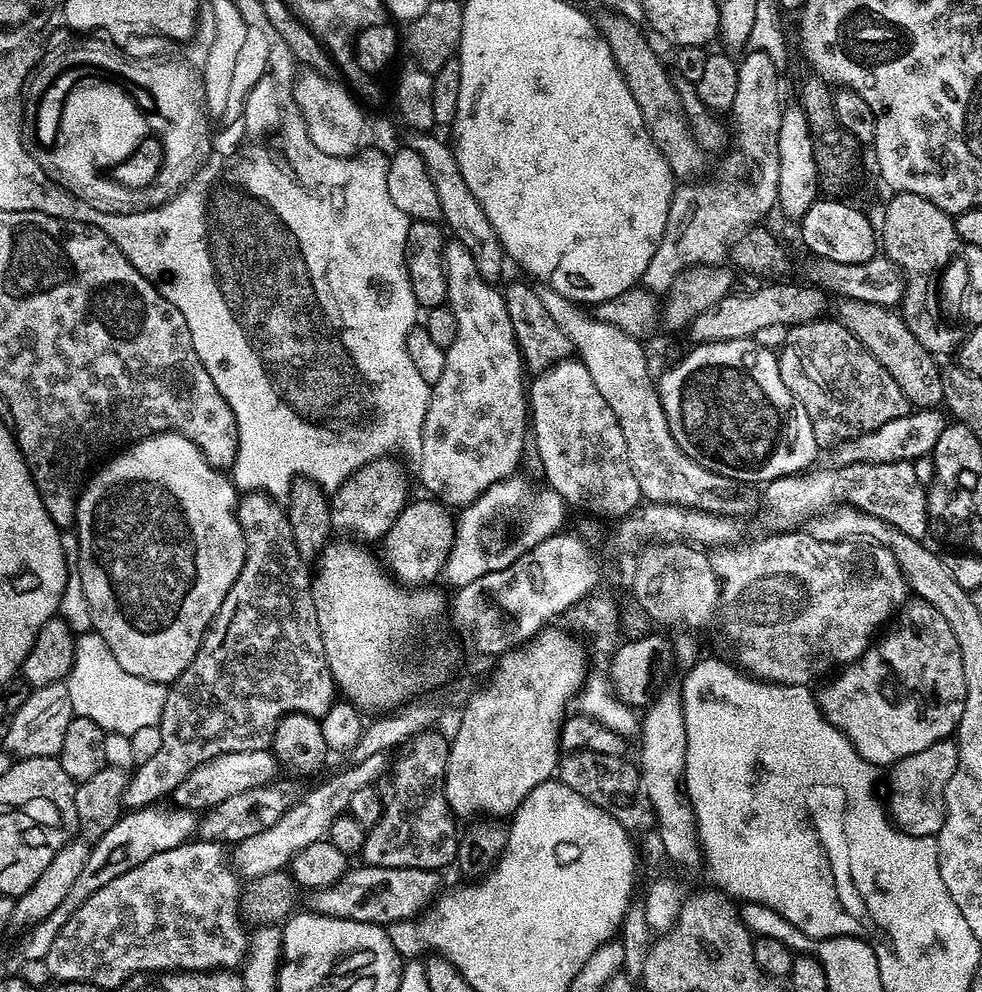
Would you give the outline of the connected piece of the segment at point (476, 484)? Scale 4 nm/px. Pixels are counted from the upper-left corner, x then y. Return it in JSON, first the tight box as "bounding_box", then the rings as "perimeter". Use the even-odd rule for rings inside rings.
{"bounding_box":[418,240,530,510],"perimeter":[[[455,240],[449,241],[445,245],[444,269],[447,274],[446,304],[447,307],[454,310],[454,319],[458,321],[458,338],[446,349],[446,370],[442,370],[442,378],[438,378],[438,382],[431,385],[432,397],[426,410],[426,422],[422,426],[422,450],[418,457],[418,463],[420,463],[420,484],[428,491],[425,493],[429,497],[439,500],[449,509],[459,510],[465,508],[470,502],[474,502],[474,498],[478,498],[487,488],[494,486],[494,482],[502,482],[508,476],[517,475],[519,468],[516,467],[522,464],[522,457],[526,452],[524,439],[527,441],[530,436],[529,397],[526,395],[526,379],[524,380],[526,365],[524,357],[520,354],[520,348],[516,344],[514,326],[510,326],[510,314],[506,314],[506,302],[503,293],[495,285],[485,282],[478,272],[476,261],[470,255],[470,250]]]}

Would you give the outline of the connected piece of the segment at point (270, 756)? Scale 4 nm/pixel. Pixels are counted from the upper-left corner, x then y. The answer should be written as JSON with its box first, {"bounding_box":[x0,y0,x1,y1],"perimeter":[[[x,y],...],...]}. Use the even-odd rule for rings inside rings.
{"bounding_box":[170,750,278,814],"perimeter":[[[238,750],[237,752],[224,752],[221,756],[215,756],[207,760],[202,766],[198,766],[171,792],[170,796],[179,807],[190,808],[200,814],[205,810],[218,806],[218,802],[226,802],[230,794],[242,794],[242,790],[250,790],[258,786],[266,786],[277,779],[276,768],[278,761],[271,750]]]}

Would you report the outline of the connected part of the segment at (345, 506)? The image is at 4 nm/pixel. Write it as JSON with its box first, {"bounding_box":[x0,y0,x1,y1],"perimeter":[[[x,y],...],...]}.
{"bounding_box":[328,458,410,542],"perimeter":[[[381,458],[362,466],[342,485],[331,493],[328,509],[333,529],[345,532],[345,537],[356,542],[383,541],[384,535],[394,526],[394,518],[410,502],[408,476],[396,458]]]}

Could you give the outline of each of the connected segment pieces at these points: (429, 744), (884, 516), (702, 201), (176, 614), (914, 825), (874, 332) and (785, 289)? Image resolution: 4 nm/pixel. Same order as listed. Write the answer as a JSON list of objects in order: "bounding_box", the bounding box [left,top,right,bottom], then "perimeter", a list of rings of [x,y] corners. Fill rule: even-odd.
[{"bounding_box":[362,731,458,870],"perimeter":[[[436,731],[420,732],[399,749],[400,757],[394,760],[396,781],[392,784],[397,796],[385,803],[382,818],[367,829],[362,849],[365,865],[444,870],[455,861],[458,822],[444,793],[450,740]]]},{"bounding_box":[763,460,929,540],"perimeter":[[[904,460],[829,467],[821,472],[808,470],[795,476],[783,476],[763,485],[764,512],[773,524],[773,529],[792,530],[813,516],[819,516],[821,512],[831,512],[837,506],[847,506],[872,514],[874,518],[884,520],[915,540],[924,540],[929,535],[928,493],[925,484],[918,482],[911,462]]]},{"bounding_box":[642,50,782,294],"perimeter":[[[755,50],[747,53],[749,56],[737,63],[738,70],[738,94],[734,94],[734,106],[730,113],[730,132],[734,137],[734,148],[740,151],[740,156],[725,155],[724,161],[720,164],[720,184],[704,184],[705,182],[684,182],[673,191],[672,201],[670,202],[670,214],[666,218],[666,230],[662,242],[658,242],[658,250],[654,250],[654,258],[650,258],[650,266],[646,266],[646,274],[642,281],[643,287],[647,288],[653,294],[667,293],[671,288],[672,283],[682,275],[683,272],[688,271],[689,268],[697,266],[720,266],[729,259],[730,249],[733,244],[738,244],[741,238],[748,233],[748,229],[759,225],[760,220],[767,214],[771,208],[775,209],[778,204],[778,130],[780,129],[780,114],[782,111],[782,103],[780,104],[780,80],[776,77],[776,68],[778,68],[777,61],[772,60],[766,54],[757,52]]]},{"bounding_box":[74,432,246,686],"perimeter":[[[157,432],[155,436],[147,436],[145,440],[138,440],[135,444],[129,444],[123,450],[117,451],[104,463],[99,465],[100,476],[89,475],[88,485],[86,480],[76,497],[74,531],[78,538],[78,565],[74,571],[82,578],[82,590],[86,590],[86,602],[90,606],[93,629],[102,636],[110,653],[118,660],[118,665],[126,670],[126,674],[138,675],[152,683],[168,686],[175,677],[184,673],[190,662],[194,662],[200,643],[204,641],[205,632],[215,621],[230,586],[238,578],[244,565],[246,538],[236,517],[238,489],[221,469],[215,468],[205,458],[202,450],[198,450],[198,446],[190,442],[190,438],[180,432]]]},{"bounding_box":[886,739,958,836],"perimeter":[[[955,739],[939,740],[934,746],[926,746],[926,750],[916,750],[897,764],[891,765],[888,772],[888,800],[886,796],[886,811],[888,819],[900,829],[901,832],[911,836],[935,836],[942,830],[942,822],[946,818],[946,802],[944,791],[946,782],[950,782],[950,774],[958,766],[958,750]]]},{"bounding_box":[834,299,944,409],"perimeter":[[[841,299],[839,303],[834,312],[835,319],[846,326],[846,330],[850,330],[850,334],[854,334],[854,338],[858,338],[858,342],[874,354],[874,358],[878,358],[890,378],[898,382],[898,390],[902,390],[909,405],[913,409],[939,409],[944,403],[941,365],[936,365],[939,364],[937,357],[928,352],[926,346],[914,338],[914,334],[910,334],[910,326],[906,326],[899,311],[857,300]]]},{"bounding_box":[690,282,825,345],"perimeter":[[[768,282],[765,283],[768,284],[765,288],[757,287],[750,292],[723,296],[717,304],[702,310],[702,314],[698,314],[698,318],[694,318],[690,325],[691,343],[697,345],[746,340],[764,326],[808,324],[811,320],[819,320],[825,315],[823,291],[817,287],[799,288],[796,284],[780,283],[784,282]]]}]

